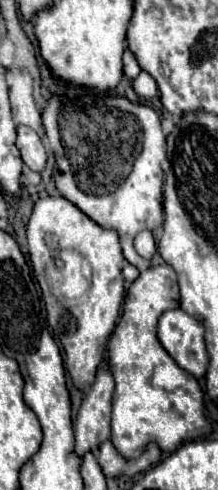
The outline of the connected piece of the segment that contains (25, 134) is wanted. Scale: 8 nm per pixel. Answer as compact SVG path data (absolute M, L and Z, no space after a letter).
M18 126L18 138L16 138L16 146L22 154L24 164L34 170L34 172L42 172L46 166L46 152L42 146L40 136L28 128L28 126Z

